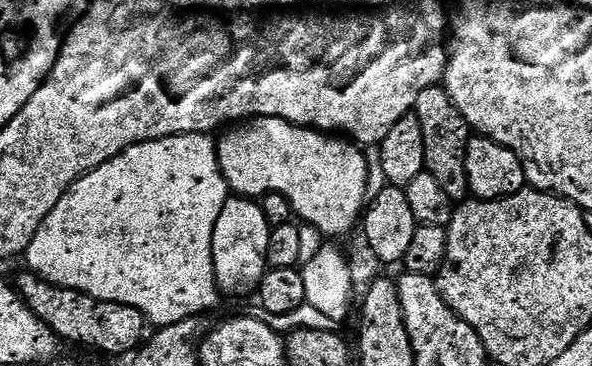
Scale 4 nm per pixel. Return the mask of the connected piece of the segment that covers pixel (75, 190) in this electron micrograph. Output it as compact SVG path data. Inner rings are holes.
M193 132L183 136L169 136L163 140L149 140L143 144L132 146L112 158L106 164L101 164L95 172L75 182L70 191L60 198L52 210L52 214L38 227L38 234L32 240L24 253L24 261L45 283L53 284L56 288L71 288L84 296L90 296L94 300L107 300L109 304L123 304L132 306L146 315L147 321L154 326L179 324L185 320L193 321L194 316L214 308L220 301L220 293L217 280L214 277L213 262L213 234L217 228L217 219L228 197L231 195L230 186L222 176L218 165L218 146L215 137L210 134Z

